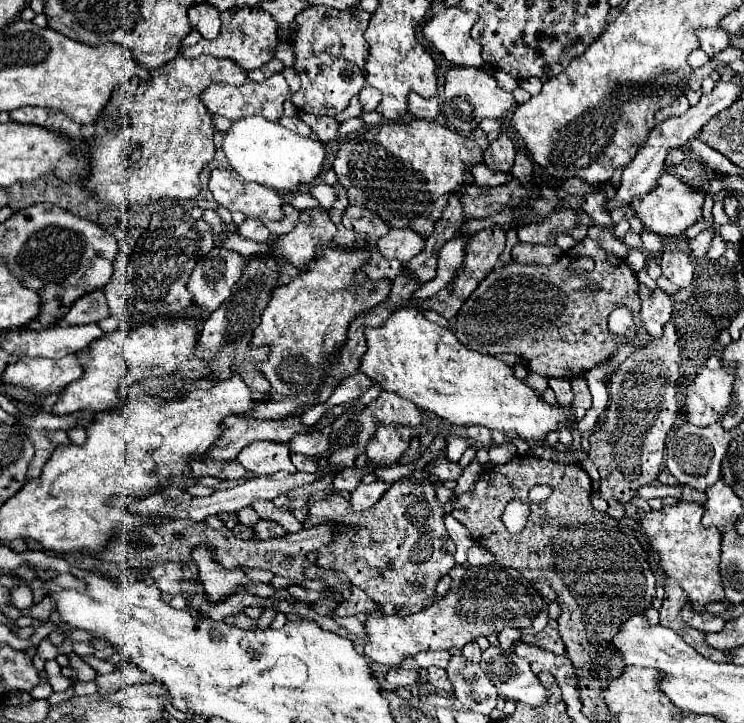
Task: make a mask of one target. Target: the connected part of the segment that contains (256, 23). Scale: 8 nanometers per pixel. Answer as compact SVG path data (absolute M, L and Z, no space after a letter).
M242 7L226 17L226 21L222 23L222 31L216 39L212 39L212 41L202 39L194 47L182 49L182 55L198 57L200 53L204 53L204 55L214 55L214 57L226 57L226 59L232 59L238 65L242 65L246 71L250 71L250 69L262 67L264 63L274 59L278 43L280 43L278 23L274 23L274 19L270 19L270 15L266 15L266 11L262 11L260 7Z

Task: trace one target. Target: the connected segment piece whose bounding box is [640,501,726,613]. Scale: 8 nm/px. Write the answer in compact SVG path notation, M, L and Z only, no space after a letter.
M678 501L672 507L646 513L640 523L640 529L650 537L652 547L660 557L662 571L680 583L680 587L688 593L694 611L698 613L702 613L708 603L726 599L726 595L722 595L722 577L718 571L722 535L716 527L702 527L702 515L704 507L698 503Z

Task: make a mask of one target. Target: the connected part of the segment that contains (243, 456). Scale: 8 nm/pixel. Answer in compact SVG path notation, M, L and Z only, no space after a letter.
M252 443L250 447L242 449L242 453L236 457L246 471L290 471L296 473L296 467L290 461L288 445L282 443Z

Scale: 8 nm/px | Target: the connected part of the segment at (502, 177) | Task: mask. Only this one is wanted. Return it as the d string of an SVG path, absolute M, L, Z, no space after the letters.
M480 163L480 165L474 165L472 167L472 177L474 177L474 183L478 183L478 187L494 187L494 185L500 185L500 183L508 183L512 179L512 173L510 171L492 171L486 163Z

